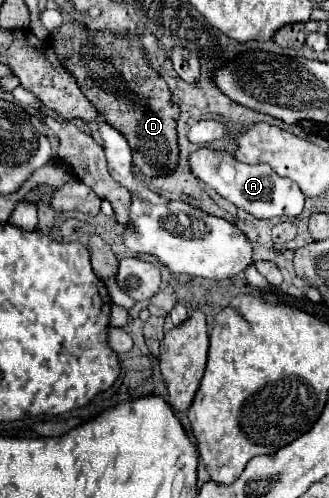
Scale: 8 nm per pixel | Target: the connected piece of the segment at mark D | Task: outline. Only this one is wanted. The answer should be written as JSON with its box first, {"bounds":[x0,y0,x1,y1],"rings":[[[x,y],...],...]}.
{"bounds":[51,22,179,176],"rings":[[[65,22],[51,32],[51,44],[59,62],[75,76],[81,92],[99,110],[109,126],[123,134],[133,152],[133,164],[143,176],[167,176],[177,168],[179,108],[171,102],[165,80],[143,60],[139,38],[117,38],[107,32],[91,32],[81,22]]]}

